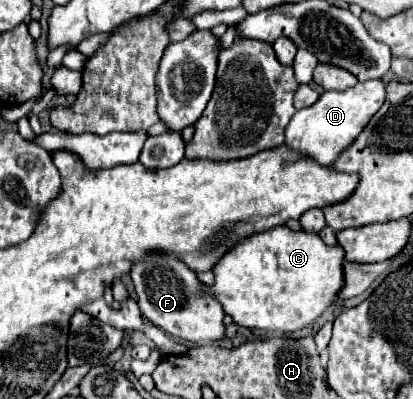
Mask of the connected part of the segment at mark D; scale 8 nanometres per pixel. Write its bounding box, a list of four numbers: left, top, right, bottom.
[286,79,386,165]

